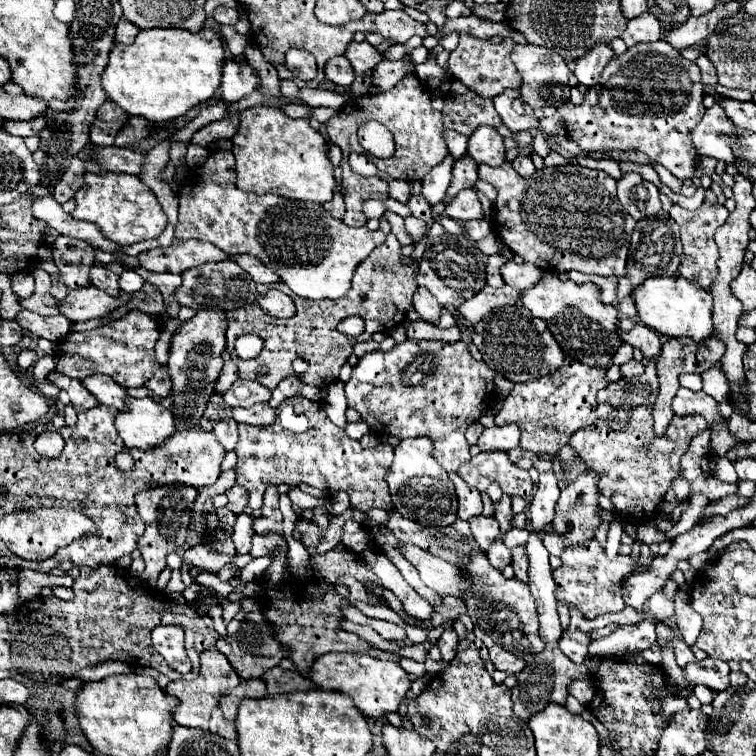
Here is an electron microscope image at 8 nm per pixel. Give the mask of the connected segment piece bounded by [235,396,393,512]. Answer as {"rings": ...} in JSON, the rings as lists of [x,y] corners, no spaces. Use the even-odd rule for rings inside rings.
{"rings":[[[291,396],[277,408],[277,418],[271,426],[247,426],[239,424],[239,442],[237,442],[237,456],[239,462],[235,466],[237,470],[237,484],[247,488],[251,498],[249,506],[261,506],[263,492],[269,484],[289,484],[297,486],[299,482],[305,482],[313,488],[323,490],[327,496],[333,496],[339,490],[345,490],[349,494],[349,502],[353,508],[367,512],[371,508],[393,508],[389,488],[385,482],[385,474],[393,462],[393,448],[379,446],[379,448],[361,448],[361,444],[345,434],[345,430],[337,428],[329,418],[323,404],[309,400],[303,396]]]}

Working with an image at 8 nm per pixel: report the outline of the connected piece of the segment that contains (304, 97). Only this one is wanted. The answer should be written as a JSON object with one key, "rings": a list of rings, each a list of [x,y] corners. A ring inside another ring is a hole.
{"rings":[[[301,88],[299,90],[299,100],[317,108],[317,106],[329,106],[335,110],[341,110],[347,102],[345,96],[339,96],[331,90],[319,90],[319,88]]]}

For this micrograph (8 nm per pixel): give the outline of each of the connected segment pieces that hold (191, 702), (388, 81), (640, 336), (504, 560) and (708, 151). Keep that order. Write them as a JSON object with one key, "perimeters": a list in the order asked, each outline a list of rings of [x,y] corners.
{"perimeters":[[[[207,648],[201,654],[201,670],[199,670],[199,678],[187,682],[187,680],[171,680],[165,688],[165,692],[169,696],[175,696],[179,700],[179,704],[173,710],[173,720],[181,726],[191,726],[191,728],[207,728],[209,726],[209,718],[211,712],[219,706],[219,698],[221,692],[225,688],[233,688],[239,684],[239,676],[235,674],[235,670],[229,666],[227,658],[215,648]]],[[[383,60],[379,62],[379,66],[375,66],[371,84],[377,86],[381,92],[385,92],[393,88],[403,76],[407,76],[411,68],[413,68],[413,62],[407,64],[407,60]]],[[[643,324],[633,326],[629,332],[619,330],[619,338],[621,338],[623,342],[631,344],[633,348],[641,350],[641,352],[643,352],[643,356],[645,356],[647,360],[653,360],[653,358],[657,358],[657,356],[659,356],[661,340],[659,340],[659,336],[657,336],[651,328],[643,326]]],[[[495,540],[493,544],[491,544],[491,550],[487,550],[487,558],[489,558],[489,562],[495,566],[495,568],[499,568],[499,570],[503,570],[507,564],[511,564],[511,552],[503,546],[503,542],[499,542],[499,540]]],[[[713,104],[713,108],[705,112],[699,126],[691,132],[691,140],[697,148],[697,154],[713,156],[717,160],[723,160],[725,164],[737,164],[729,148],[729,144],[733,142],[731,128],[735,128],[735,124],[729,122],[719,104]]]]}

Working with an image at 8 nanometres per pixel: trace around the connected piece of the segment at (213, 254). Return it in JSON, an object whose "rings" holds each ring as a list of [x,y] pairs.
{"rings":[[[173,238],[171,246],[159,246],[147,252],[141,252],[137,256],[139,266],[149,272],[171,272],[171,274],[183,274],[189,268],[201,266],[205,262],[223,262],[229,256],[207,244],[207,242],[195,242],[195,240],[179,240]]]}

